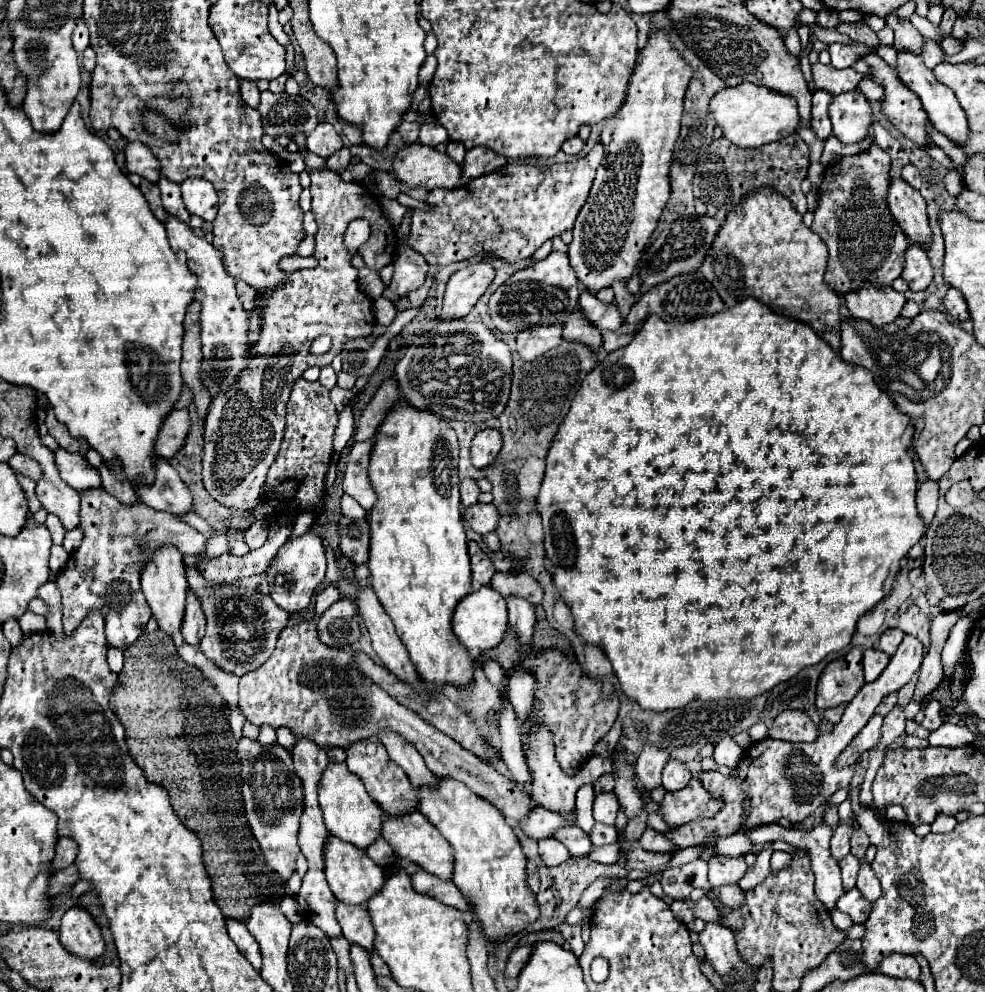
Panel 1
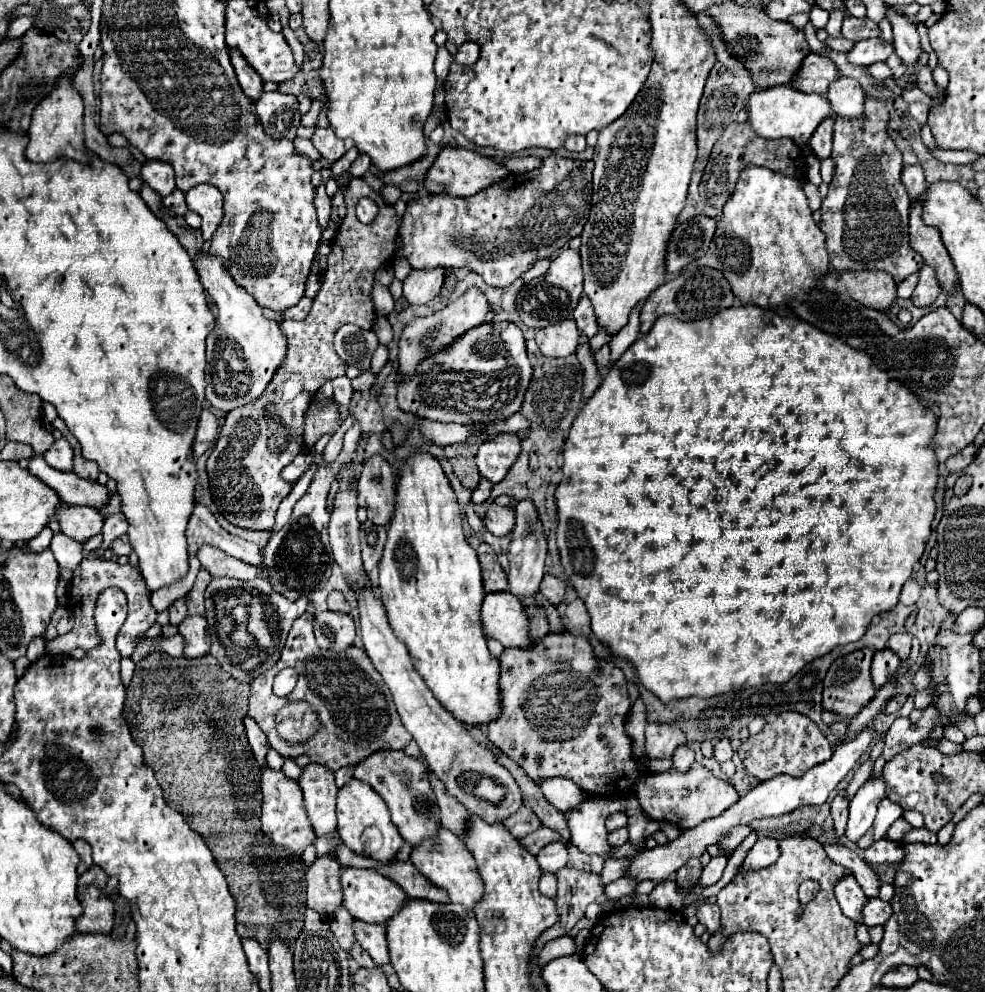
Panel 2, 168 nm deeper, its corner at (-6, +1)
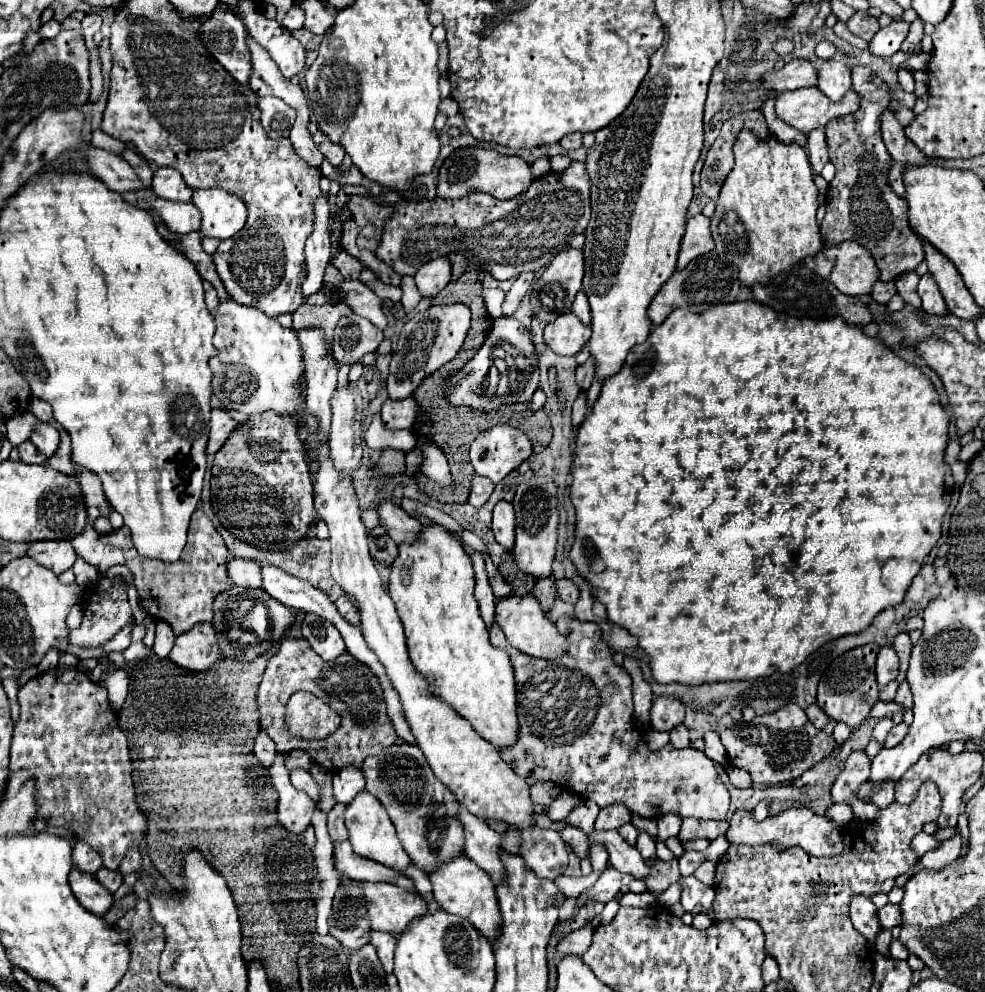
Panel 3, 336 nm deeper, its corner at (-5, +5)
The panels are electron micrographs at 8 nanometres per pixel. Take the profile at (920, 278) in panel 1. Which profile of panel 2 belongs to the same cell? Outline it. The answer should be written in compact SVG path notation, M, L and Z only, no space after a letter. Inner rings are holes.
M923 266L919 272L919 284L915 288L915 292L911 294L911 302L919 308L927 308L935 302L935 298L939 296L941 288L937 284L937 278L933 274L931 266Z

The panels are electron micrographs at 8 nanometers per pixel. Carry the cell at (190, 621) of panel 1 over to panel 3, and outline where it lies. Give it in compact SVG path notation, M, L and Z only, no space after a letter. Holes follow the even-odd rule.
M200 622L192 630L186 630L176 638L176 644L170 652L170 660L186 670L204 672L214 666L216 660L222 660L220 648L214 638L212 624Z

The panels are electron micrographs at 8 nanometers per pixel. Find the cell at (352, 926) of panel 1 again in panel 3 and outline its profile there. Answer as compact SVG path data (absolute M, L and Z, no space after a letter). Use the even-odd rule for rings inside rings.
M370 932L370 944L376 948L384 970L390 974L392 972L392 958L394 958L396 936L388 934L388 932Z

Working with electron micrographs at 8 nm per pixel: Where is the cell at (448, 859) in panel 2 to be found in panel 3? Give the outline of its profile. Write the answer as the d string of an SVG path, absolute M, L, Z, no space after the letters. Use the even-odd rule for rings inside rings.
M466 854L450 858L448 862L442 862L440 866L436 866L434 872L428 874L428 878L434 888L432 890L434 898L442 910L470 920L488 940L492 940L498 934L498 926L500 926L502 918L500 918L500 910L498 910L496 890L490 884L492 880L488 878L488 874L484 870L480 870L480 866L476 866L476 862L468 860Z

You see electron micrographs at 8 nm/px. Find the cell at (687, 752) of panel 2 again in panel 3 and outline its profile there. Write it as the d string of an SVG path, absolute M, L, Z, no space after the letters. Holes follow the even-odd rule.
M678 724L670 730L670 744L676 746L676 748L686 748L690 744L690 738L688 738L688 730L684 724Z

